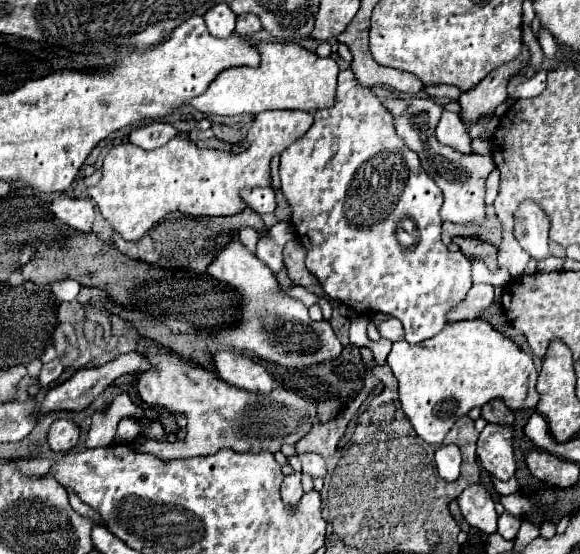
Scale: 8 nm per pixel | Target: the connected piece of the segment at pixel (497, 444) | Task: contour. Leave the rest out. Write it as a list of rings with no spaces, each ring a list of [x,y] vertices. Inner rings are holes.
[[[486,424],[478,438],[478,458],[482,466],[496,478],[508,480],[516,472],[516,460],[512,450],[512,428]]]

